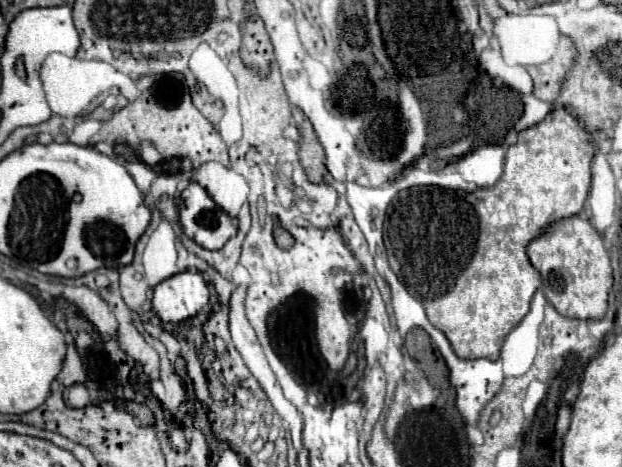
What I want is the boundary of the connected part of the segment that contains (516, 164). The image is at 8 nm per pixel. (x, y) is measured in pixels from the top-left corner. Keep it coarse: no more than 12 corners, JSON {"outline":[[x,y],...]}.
{"outline":[[557,108],[495,186],[393,198],[407,290],[463,360],[497,360],[581,212],[595,148]]}

